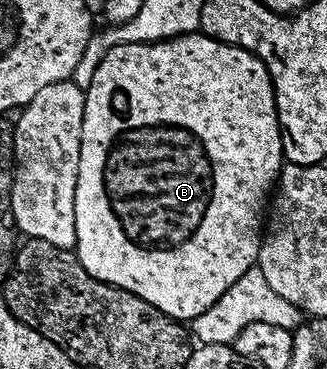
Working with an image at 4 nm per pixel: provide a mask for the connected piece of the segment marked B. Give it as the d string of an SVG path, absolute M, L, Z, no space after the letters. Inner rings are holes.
M202 34L174 36L171 40L155 40L152 44L118 44L103 55L101 66L93 70L93 82L89 82L85 89L85 99L87 105L81 122L81 154L75 191L75 255L93 278L143 296L145 302L157 306L157 310L174 320L196 320L258 261L261 225L265 220L263 203L266 200L268 203L269 193L276 187L283 171L283 130L279 127L275 105L275 83L265 62L236 44L226 44ZM177 86L179 98L169 98L167 90L177 90Z

